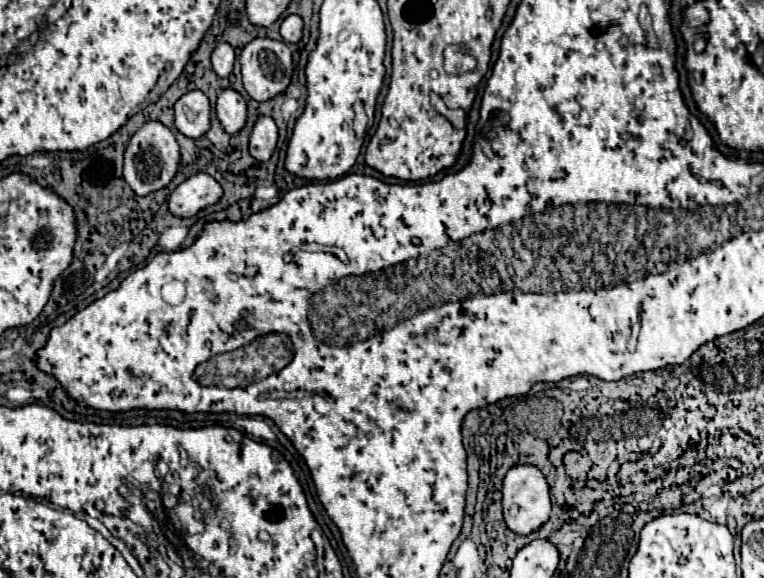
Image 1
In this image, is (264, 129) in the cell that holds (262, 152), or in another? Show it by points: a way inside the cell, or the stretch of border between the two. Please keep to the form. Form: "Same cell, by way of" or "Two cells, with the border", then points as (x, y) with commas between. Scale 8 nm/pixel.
Same cell, by way of (263, 141)

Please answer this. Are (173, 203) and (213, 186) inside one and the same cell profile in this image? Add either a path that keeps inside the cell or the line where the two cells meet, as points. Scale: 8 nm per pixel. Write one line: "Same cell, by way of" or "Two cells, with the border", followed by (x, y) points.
Same cell, by way of (187, 189)

